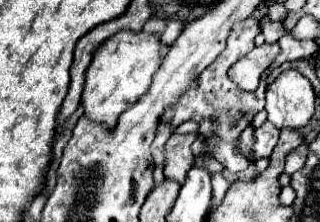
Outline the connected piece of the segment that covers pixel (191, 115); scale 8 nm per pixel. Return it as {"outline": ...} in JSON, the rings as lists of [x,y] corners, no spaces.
{"outline":[[[246,19],[240,21],[238,25],[234,25],[234,29],[230,29],[230,37],[226,43],[226,49],[220,53],[220,57],[206,67],[206,71],[200,73],[198,79],[192,81],[190,89],[186,89],[186,93],[182,97],[178,97],[178,101],[174,105],[170,105],[160,121],[158,121],[158,129],[156,129],[156,137],[152,141],[152,157],[154,157],[154,165],[164,165],[164,145],[170,139],[170,135],[174,133],[174,129],[184,123],[184,121],[196,121],[198,123],[198,133],[210,141],[212,137],[218,137],[218,145],[214,149],[214,159],[220,161],[224,165],[224,169],[238,173],[244,171],[248,167],[248,159],[240,153],[238,149],[238,137],[240,133],[250,125],[252,117],[264,109],[264,91],[266,91],[266,83],[262,81],[260,87],[254,93],[246,93],[240,87],[236,87],[230,77],[228,77],[228,69],[230,65],[234,65],[240,57],[244,57],[248,51],[252,51],[254,47],[254,37],[260,33],[260,27],[256,23],[256,19]]]}

